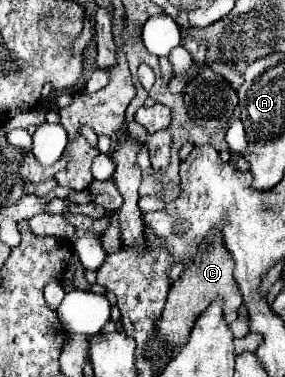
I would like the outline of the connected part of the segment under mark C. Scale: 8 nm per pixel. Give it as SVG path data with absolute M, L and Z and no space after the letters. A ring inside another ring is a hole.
M213 231L213 237L209 237L209 241L199 247L197 259L185 267L185 271L181 273L181 277L177 281L173 281L171 291L167 295L167 303L165 303L161 319L157 321L157 329L169 341L169 345L179 349L187 341L195 319L217 297L223 299L225 321L233 323L237 319L237 309L241 307L243 299L241 299L241 291L239 291L239 281L233 275L233 267L235 267L235 263L233 263L231 253L225 249L221 235L217 231Z

